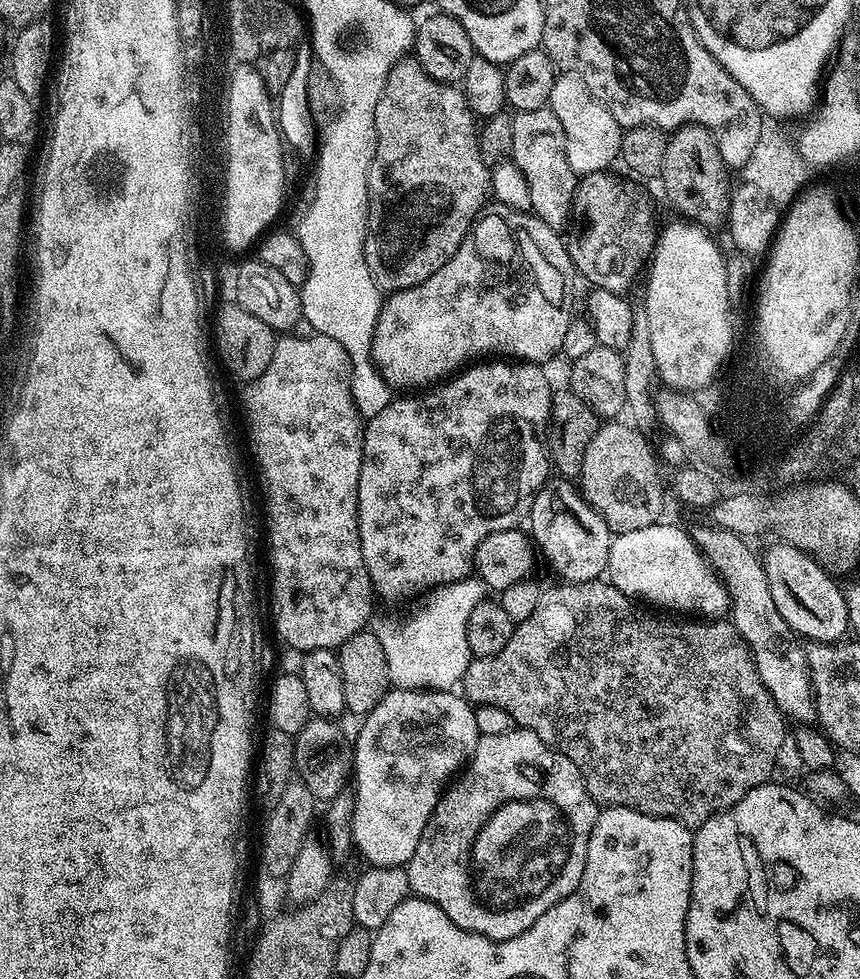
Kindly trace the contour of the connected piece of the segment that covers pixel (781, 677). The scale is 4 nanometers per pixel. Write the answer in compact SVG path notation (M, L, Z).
M708 522L704 524L702 528L691 529L692 541L718 573L728 592L730 623L748 645L752 661L756 663L758 678L762 678L770 698L774 698L785 718L797 720L795 723L800 726L811 725L816 720L816 697L812 694L812 679L808 673L808 654L782 614L778 614L778 606L774 606L761 553L756 553L745 537Z

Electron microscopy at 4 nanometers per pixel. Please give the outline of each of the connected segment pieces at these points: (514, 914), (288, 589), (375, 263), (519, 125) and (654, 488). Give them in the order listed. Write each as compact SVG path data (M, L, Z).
M516 726L506 734L481 736L471 760L436 804L426 830L407 862L411 895L429 900L454 922L454 926L467 932L482 934L491 940L505 940L522 934L534 926L550 906L567 897L566 894L552 894L552 886L556 886L556 866L564 858L564 824L552 808L560 808L562 800L564 808L572 808L570 816L580 834L578 838L586 838L589 843L598 805L586 790L578 766L574 766L570 758L548 748L529 728Z
M284 334L277 339L270 366L266 366L266 370L257 380L247 381L243 388L244 416L248 419L252 452L260 463L260 472L264 475L265 486L268 487L268 560L272 563L272 580L276 583L276 632L290 647L297 648L300 654L323 648L339 649L340 645L346 642L346 638L369 627L373 619L372 596L374 597L358 534L358 474L362 470L365 425L352 397L352 359L350 354L346 354L346 350L342 350L339 342L334 342L334 338L315 334L307 339L299 339L291 334Z
M405 58L393 66L387 77L386 86L378 98L378 106L374 106L374 130L376 131L376 153L368 171L368 233L364 235L364 257L366 266L378 287L385 293L391 294L402 292L407 288L416 288L422 282L426 282L430 274L442 270L442 266L446 266L450 258L454 258L458 246L462 246L462 242L468 237L468 231L485 211L484 203L490 200L492 174L489 165L484 163L480 153L477 117L473 116L472 111L468 109L463 91L457 85L443 84L430 78L430 74L426 74L426 70L422 70L422 66L414 58Z
M549 107L517 112L512 116L512 125L514 142L510 159L518 166L518 170L522 170L522 175L526 178L526 186L530 186L530 211L533 216L546 222L546 226L557 230L563 229L563 224L565 227L572 215L572 203L578 179L576 172L570 170L570 162L566 159L566 133Z
M626 422L601 423L590 438L590 446L586 446L586 454L582 458L579 495L617 536L657 523L664 508L666 490L660 486L661 465L653 444L651 446L644 436L647 435L641 429L632 428Z

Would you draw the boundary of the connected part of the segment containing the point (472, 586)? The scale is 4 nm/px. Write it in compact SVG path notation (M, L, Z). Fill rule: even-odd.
M469 578L433 587L427 593L424 604L413 610L412 616L388 616L385 620L377 619L374 631L378 642L382 642L382 650L386 650L386 666L388 678L393 689L415 688L417 690L452 690L463 681L469 660L473 654L466 642L466 626L470 618L470 610L485 599L486 589L479 578Z

